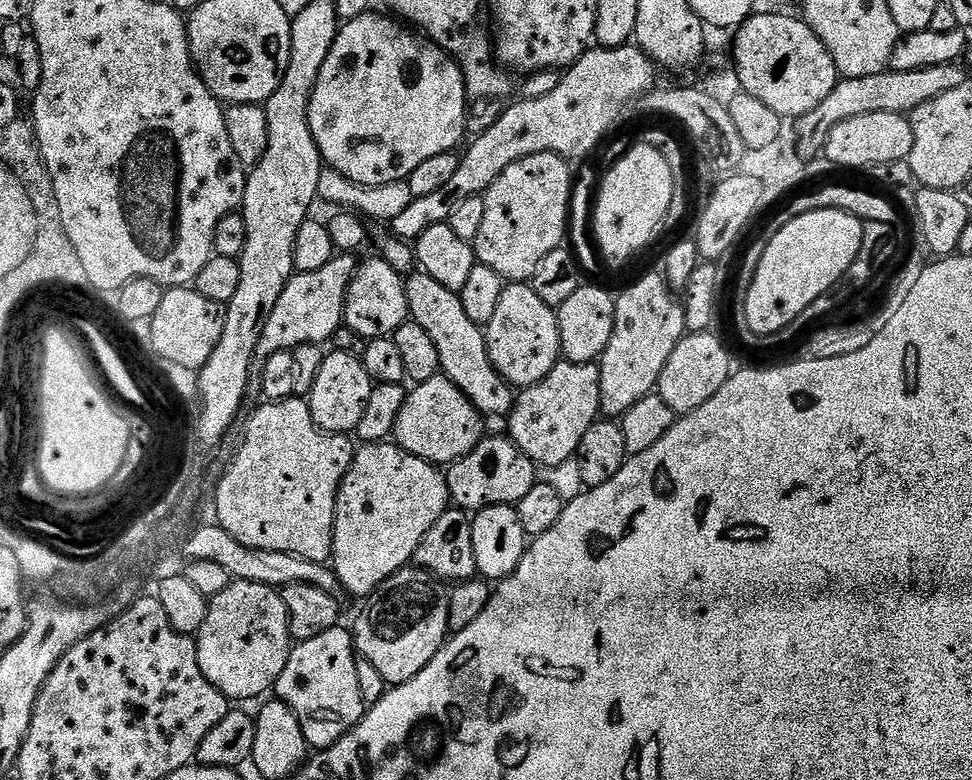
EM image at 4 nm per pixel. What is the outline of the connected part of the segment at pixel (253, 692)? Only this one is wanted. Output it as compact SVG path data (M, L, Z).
M233 580L222 594L211 597L206 622L202 622L202 630L194 639L202 674L232 702L271 693L282 670L286 670L288 653L294 644L288 633L283 595L265 584L245 580Z

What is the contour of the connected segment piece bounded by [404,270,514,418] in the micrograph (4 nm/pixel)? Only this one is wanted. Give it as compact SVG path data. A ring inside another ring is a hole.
M419 270L405 279L404 289L411 323L422 326L422 330L430 334L434 346L438 346L441 373L447 376L450 382L454 382L454 386L458 386L458 390L462 390L466 398L470 398L470 402L480 411L481 416L507 417L512 411L514 389L504 381L502 374L498 374L498 370L494 370L490 354L486 350L484 328L470 322L459 295L446 290L442 282L434 282L430 274Z

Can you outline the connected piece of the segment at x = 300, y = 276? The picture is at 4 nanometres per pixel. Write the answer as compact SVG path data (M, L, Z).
M337 254L318 270L296 272L290 277L270 318L266 318L262 338L258 338L257 365L263 366L270 354L290 352L303 344L327 345L327 340L344 324L346 294L358 267L356 259L352 254Z

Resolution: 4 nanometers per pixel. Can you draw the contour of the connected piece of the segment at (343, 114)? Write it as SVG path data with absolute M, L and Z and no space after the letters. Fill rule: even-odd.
M369 10L366 14L347 21L341 27L339 34L336 36L334 46L322 66L322 74L318 74L318 82L314 86L314 94L310 98L310 110L308 111L310 130L314 134L314 142L320 151L321 161L327 167L338 170L338 174L350 178L350 182L361 184L362 186L370 186L371 188L374 186L386 186L390 182L407 180L408 175L414 170L418 170L418 165L422 162L434 158L438 154L456 152L461 147L460 139L464 136L464 119L468 116L468 104L470 105L470 97L468 91L464 89L464 75L460 65L447 52L443 52L438 45L425 42L415 31L405 27L399 19L393 18L388 14L383 15L379 16L376 10Z

